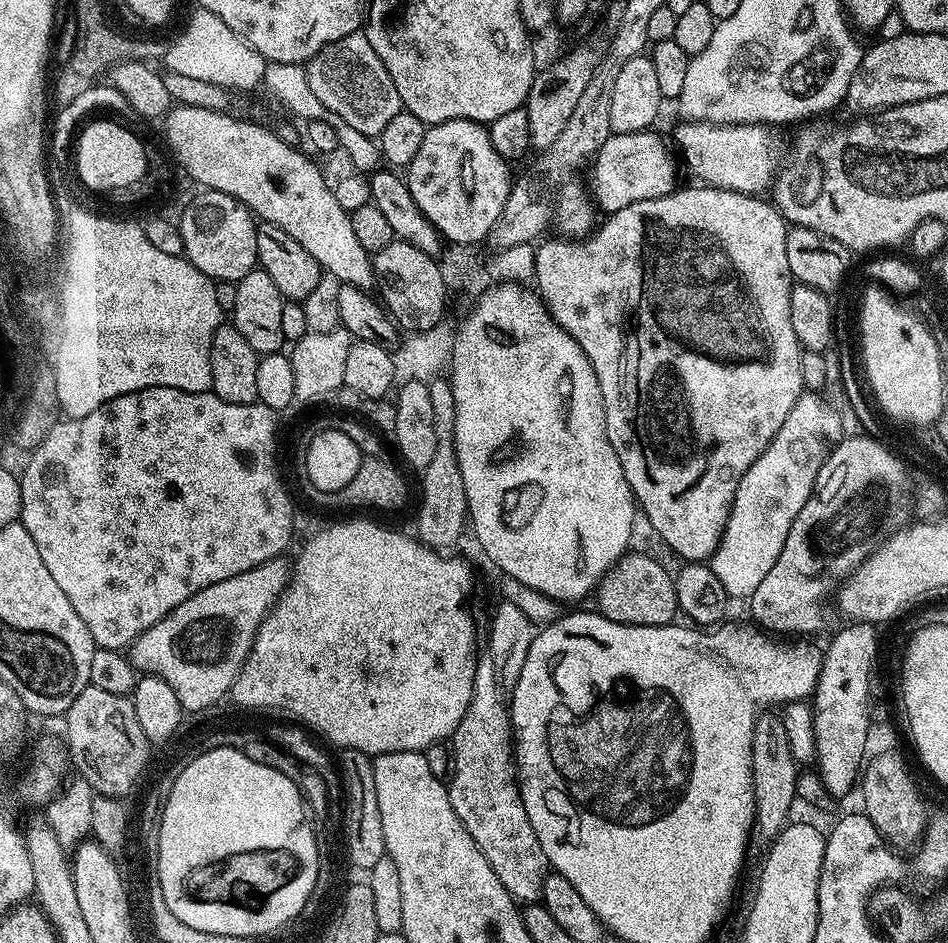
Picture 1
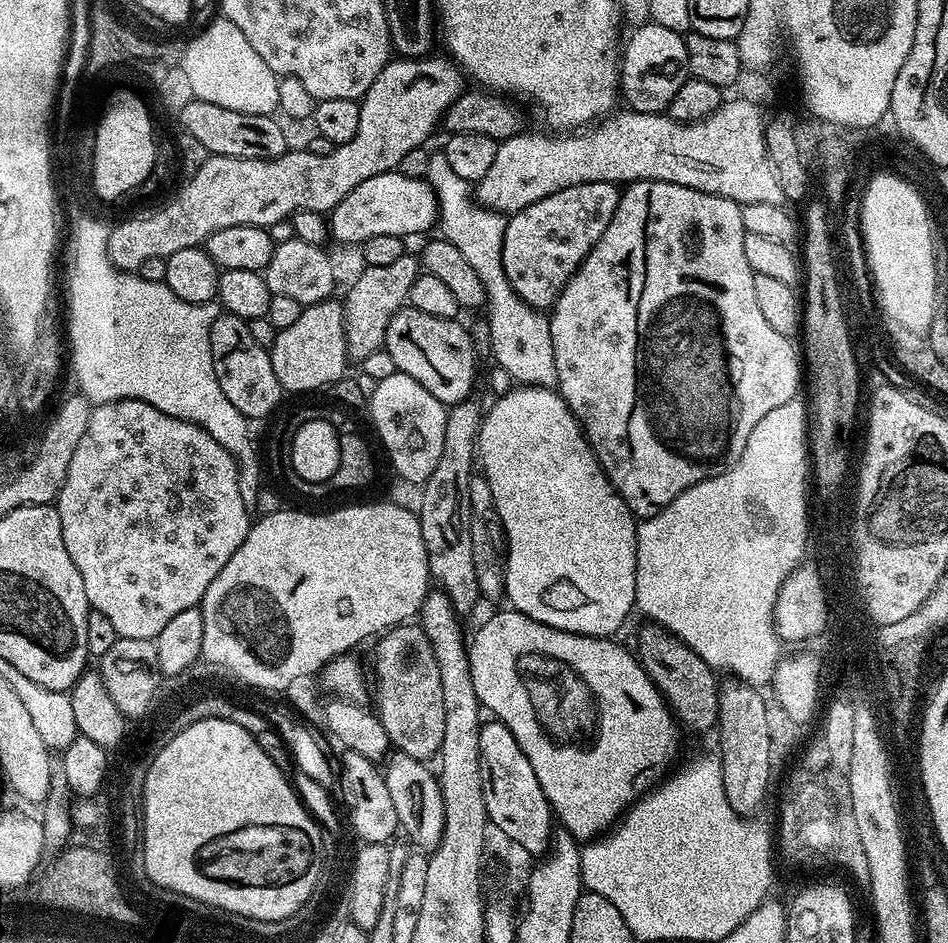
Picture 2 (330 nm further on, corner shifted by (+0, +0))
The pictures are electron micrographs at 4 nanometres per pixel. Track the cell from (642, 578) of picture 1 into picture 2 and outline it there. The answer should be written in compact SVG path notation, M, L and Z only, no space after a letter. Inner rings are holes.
M648 622L645 625L636 644L640 647L638 659L648 672L648 677L656 683L656 688L674 709L679 723L685 729L693 728L696 732L704 732L707 728L715 729L720 719L720 687L718 679L716 680L717 673L674 633L667 632L659 624Z

